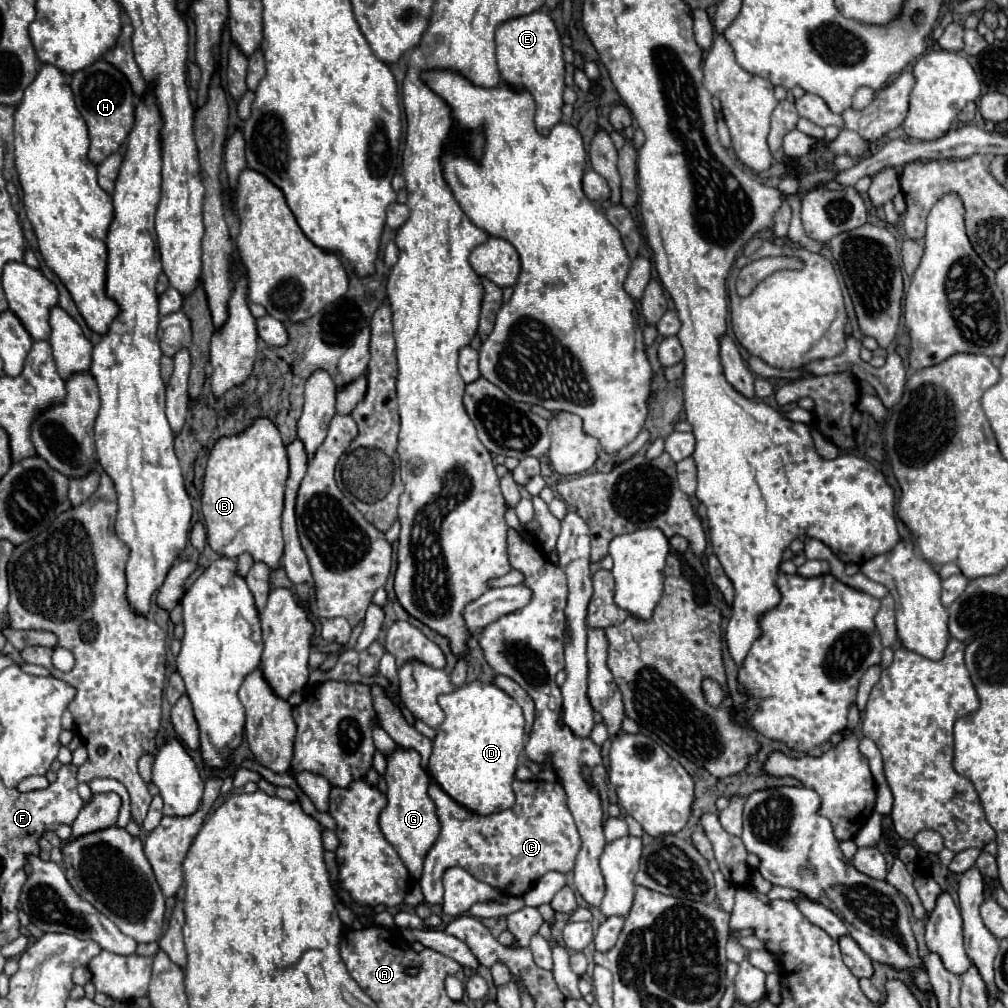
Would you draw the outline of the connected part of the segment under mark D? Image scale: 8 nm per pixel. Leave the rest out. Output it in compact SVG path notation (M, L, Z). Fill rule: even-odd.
M480 680L472 684L464 684L450 694L442 694L438 698L438 704L444 710L446 720L442 722L434 738L434 750L428 764L432 780L438 782L442 790L450 794L458 804L466 806L476 814L492 814L492 812L512 808L516 804L516 796L512 792L514 772L526 740L522 708L496 684L484 684Z

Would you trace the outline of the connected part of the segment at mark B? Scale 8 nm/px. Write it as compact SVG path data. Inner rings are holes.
M268 418L254 420L242 434L220 438L208 458L202 492L208 546L226 558L236 558L248 552L254 562L264 562L270 570L278 570L284 552L280 518L284 512L286 480L286 446L278 428Z

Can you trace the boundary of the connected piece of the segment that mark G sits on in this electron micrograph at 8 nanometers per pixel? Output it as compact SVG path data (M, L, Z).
M398 748L386 760L388 760L388 768L386 768L384 778L388 784L388 792L386 792L388 804L380 814L380 828L382 828L384 838L396 848L400 860L404 862L404 866L410 872L410 876L414 880L420 880L424 858L440 834L436 806L428 796L430 778L420 766L420 754L416 754L414 750Z

